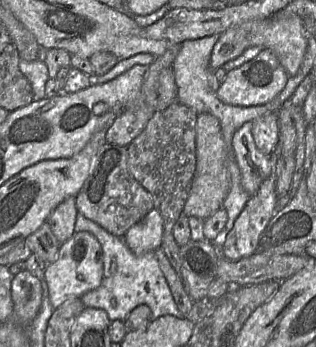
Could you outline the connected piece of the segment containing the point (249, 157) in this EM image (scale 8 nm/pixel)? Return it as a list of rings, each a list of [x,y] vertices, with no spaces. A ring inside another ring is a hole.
[[[252,121],[246,122],[234,133],[232,139],[232,156],[241,172],[241,185],[249,196],[255,194],[262,182],[274,174],[270,156],[258,150],[251,130]]]

